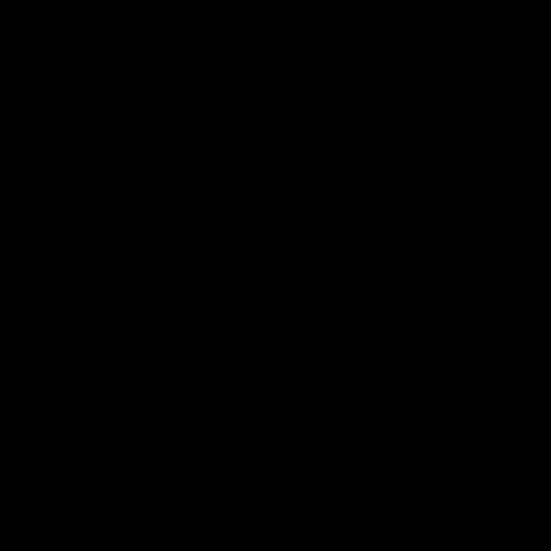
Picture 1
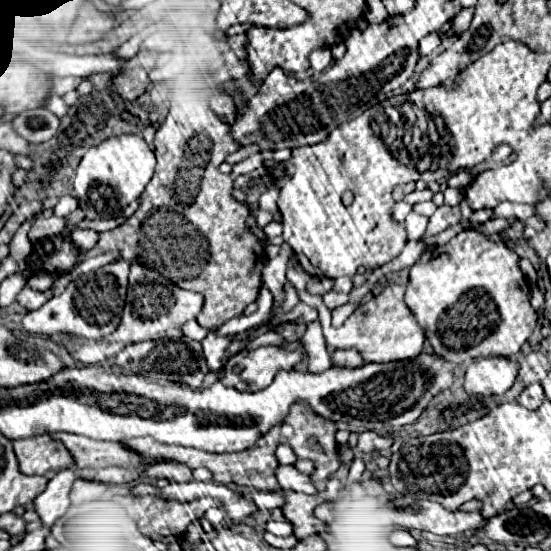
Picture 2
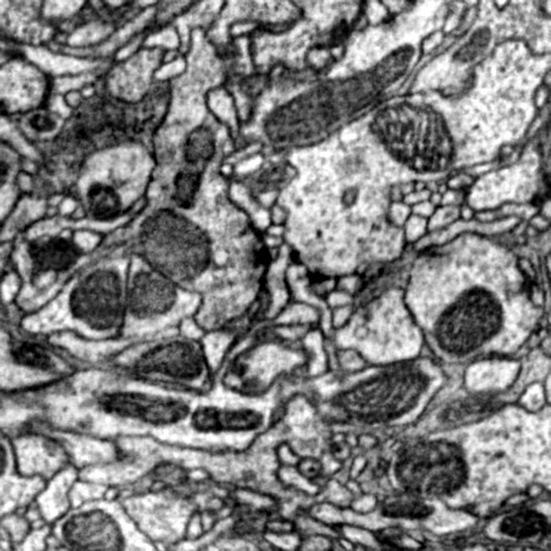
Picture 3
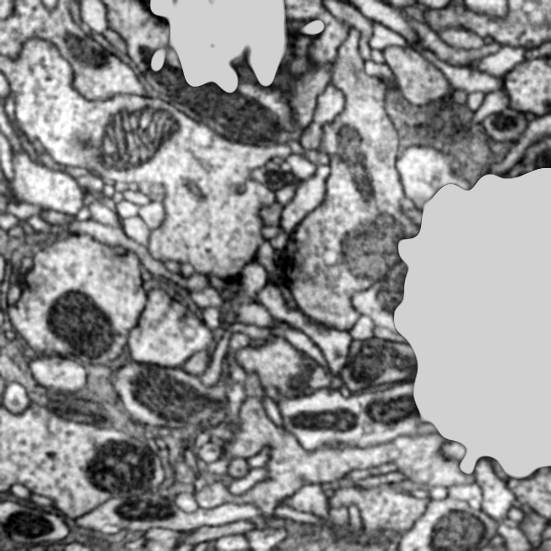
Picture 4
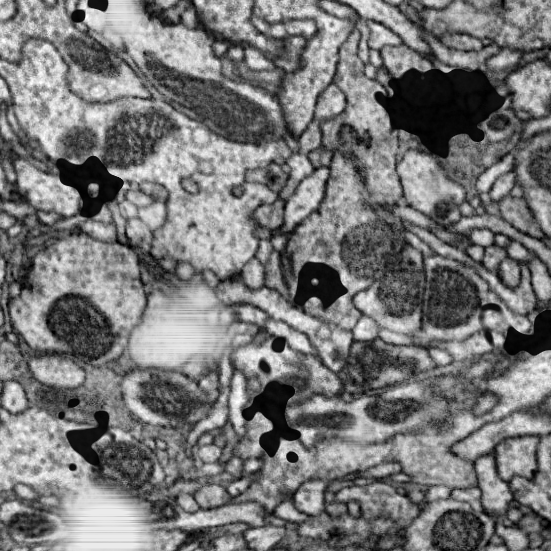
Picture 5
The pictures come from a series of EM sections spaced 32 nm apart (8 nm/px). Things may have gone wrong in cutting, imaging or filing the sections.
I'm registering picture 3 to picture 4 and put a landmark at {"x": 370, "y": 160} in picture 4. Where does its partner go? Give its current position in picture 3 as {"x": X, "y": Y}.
{"x": 180, "y": 160}

